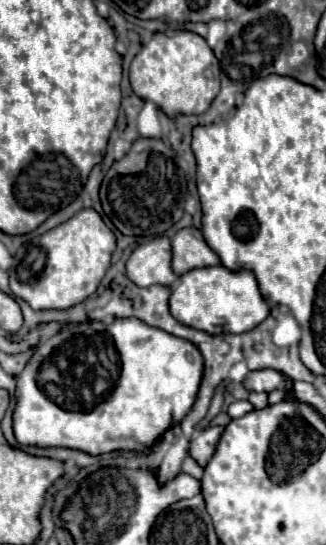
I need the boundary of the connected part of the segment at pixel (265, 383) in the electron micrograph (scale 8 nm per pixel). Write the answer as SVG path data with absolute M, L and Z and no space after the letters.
M277 369L249 371L247 377L243 379L243 387L247 391L265 391L265 393L269 393L273 389L281 389L281 391L287 391L287 397L285 397L287 401L297 401L293 395L293 381Z

